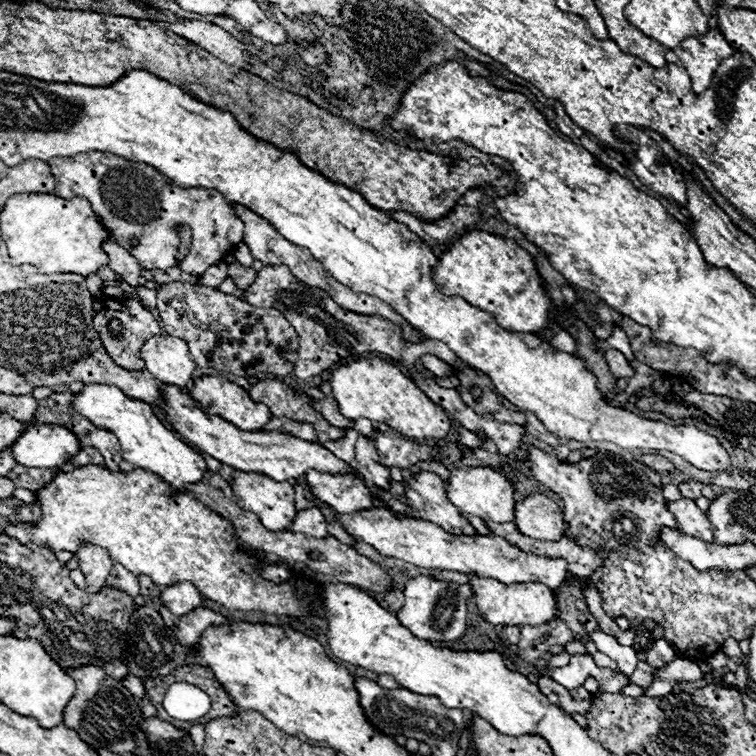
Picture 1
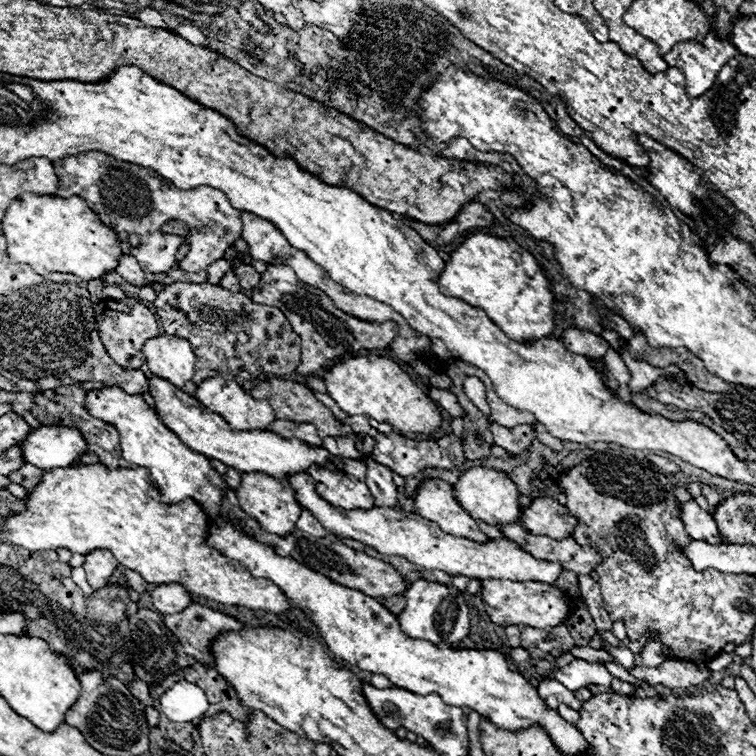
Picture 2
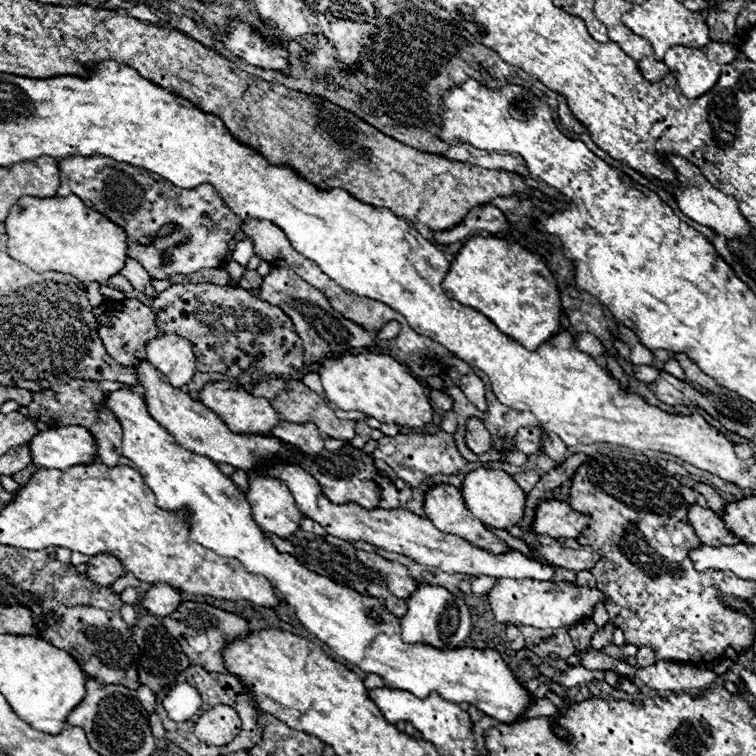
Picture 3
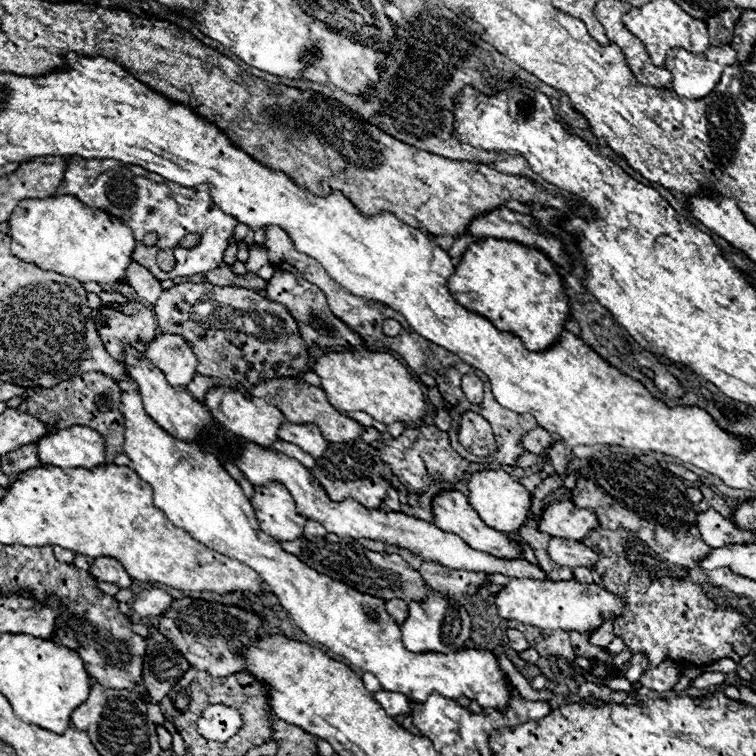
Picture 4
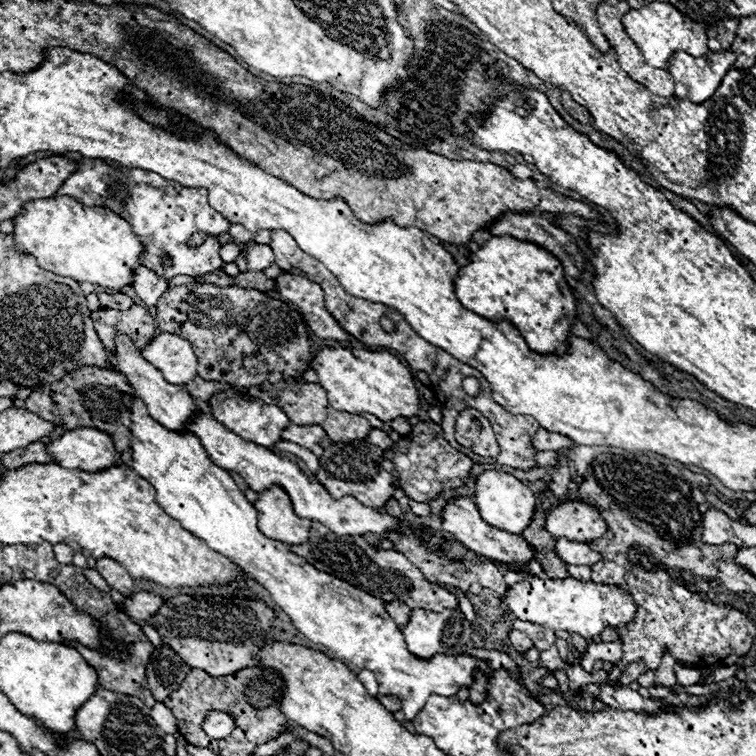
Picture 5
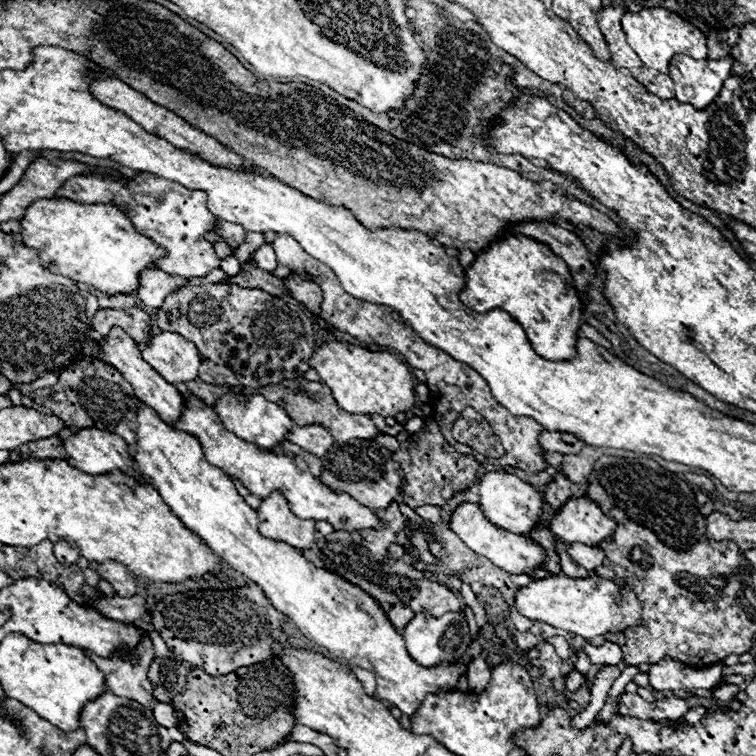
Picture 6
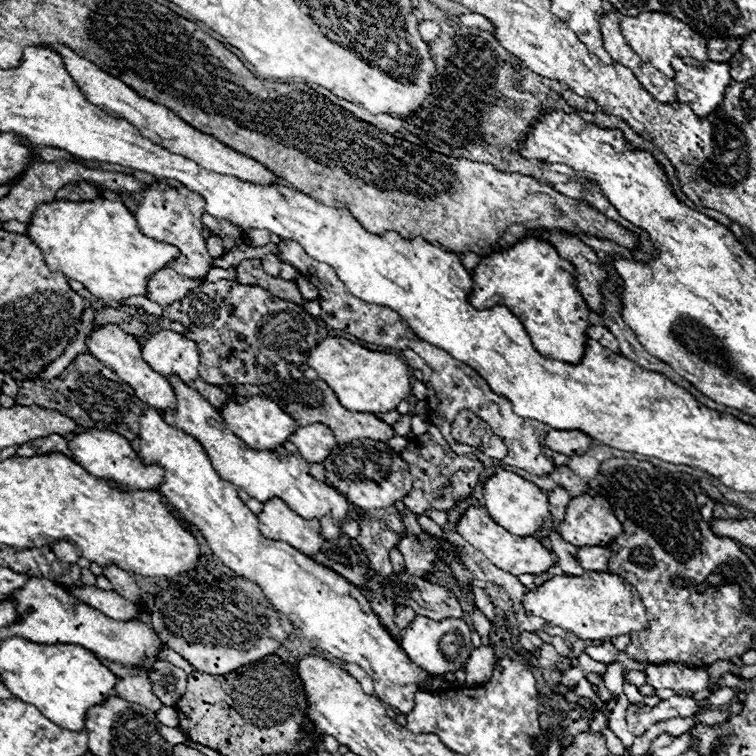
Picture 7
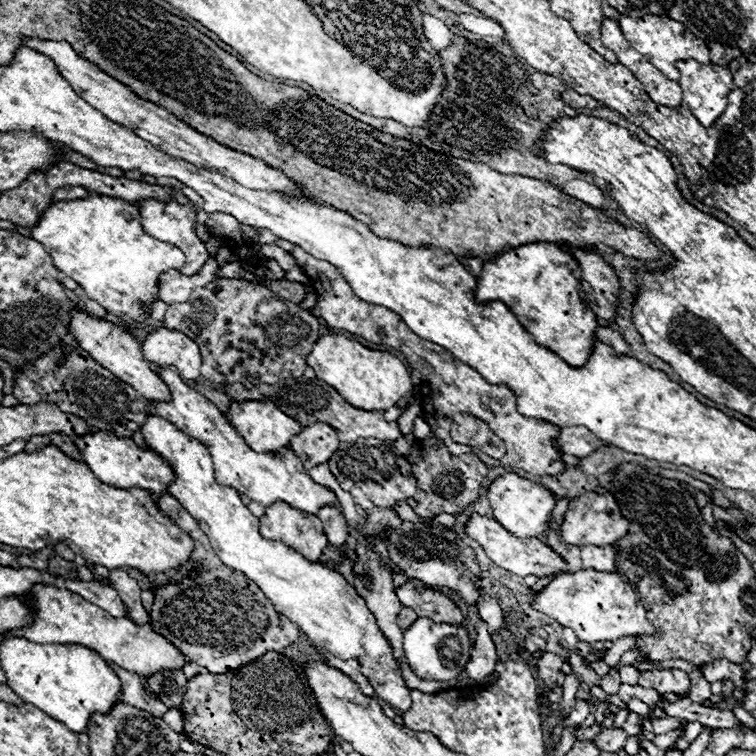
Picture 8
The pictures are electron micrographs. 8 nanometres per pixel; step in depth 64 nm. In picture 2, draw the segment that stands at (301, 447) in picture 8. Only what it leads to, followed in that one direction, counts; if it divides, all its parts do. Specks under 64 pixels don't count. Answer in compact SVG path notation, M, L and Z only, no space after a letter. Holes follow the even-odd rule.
M276 420L272 422L272 426L268 426L270 432L280 434L282 438L296 438L308 446L314 448L322 448L322 438L318 436L318 430L313 424L288 422L288 420Z

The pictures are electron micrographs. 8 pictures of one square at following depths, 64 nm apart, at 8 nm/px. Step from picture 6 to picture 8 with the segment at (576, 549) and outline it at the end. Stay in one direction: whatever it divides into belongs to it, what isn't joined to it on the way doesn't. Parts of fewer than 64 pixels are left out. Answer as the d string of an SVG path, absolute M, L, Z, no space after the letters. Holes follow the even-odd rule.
M582 546L582 568L594 568L604 572L616 570L616 548L610 546Z

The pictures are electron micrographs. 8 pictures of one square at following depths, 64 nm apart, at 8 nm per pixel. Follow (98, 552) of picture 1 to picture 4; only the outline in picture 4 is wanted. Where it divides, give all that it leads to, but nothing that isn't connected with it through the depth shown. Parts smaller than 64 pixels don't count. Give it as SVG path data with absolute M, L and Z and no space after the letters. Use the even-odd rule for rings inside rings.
M100 556L94 560L94 564L90 566L90 572L102 580L102 582L110 582L116 584L118 588L130 588L132 586L132 578L128 576L128 572L124 570L124 566L120 562L116 562L114 558L108 556Z

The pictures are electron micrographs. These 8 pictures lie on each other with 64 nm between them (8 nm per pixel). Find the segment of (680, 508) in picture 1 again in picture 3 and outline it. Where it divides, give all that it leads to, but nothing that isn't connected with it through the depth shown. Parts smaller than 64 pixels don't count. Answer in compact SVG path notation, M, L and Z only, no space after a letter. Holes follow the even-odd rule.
M692 504L690 512L688 512L688 520L692 522L700 542L706 546L718 548L724 544L730 546L730 544L742 542L740 538L730 534L730 530L724 526L724 520L710 508L700 508L698 504Z

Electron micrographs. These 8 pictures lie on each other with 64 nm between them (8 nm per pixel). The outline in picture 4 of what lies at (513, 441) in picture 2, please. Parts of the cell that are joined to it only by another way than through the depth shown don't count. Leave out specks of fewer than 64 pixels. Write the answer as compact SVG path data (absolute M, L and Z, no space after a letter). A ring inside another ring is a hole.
M536 428L536 430L532 430L532 432L528 432L524 438L522 438L522 442L524 442L524 448L528 450L528 452L534 452L534 454L542 454L544 450L548 450L550 446L554 446L556 442L564 442L560 436L556 436L556 434L548 434L544 428Z

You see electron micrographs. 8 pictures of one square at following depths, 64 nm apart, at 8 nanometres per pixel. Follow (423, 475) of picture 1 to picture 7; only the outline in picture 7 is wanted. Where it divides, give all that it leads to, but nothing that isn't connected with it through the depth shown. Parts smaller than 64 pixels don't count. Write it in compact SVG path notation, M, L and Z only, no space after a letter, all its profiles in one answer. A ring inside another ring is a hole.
M470 506L462 520L458 522L456 526L456 532L462 534L464 540L468 540L474 548L478 548L488 560L492 560L500 570L506 570L514 576L520 576L520 574L542 574L542 572L548 572L552 566L558 564L558 560L554 558L554 554L542 546L542 542L538 542L536 538L528 536L528 538L520 538L520 536L512 536L508 530L504 530L500 524L496 524L488 514L486 510L482 508L474 508Z

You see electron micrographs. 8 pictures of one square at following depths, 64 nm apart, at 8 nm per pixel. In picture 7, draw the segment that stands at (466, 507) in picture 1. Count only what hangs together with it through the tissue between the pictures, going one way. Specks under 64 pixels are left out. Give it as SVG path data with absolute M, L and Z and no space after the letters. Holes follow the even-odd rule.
M500 470L498 474L490 476L484 482L484 500L486 500L488 516L500 526L504 526L510 534L520 536L520 538L534 536L542 528L546 518L550 516L548 494L540 490L536 484L524 480L522 476L514 472L506 472L506 470Z

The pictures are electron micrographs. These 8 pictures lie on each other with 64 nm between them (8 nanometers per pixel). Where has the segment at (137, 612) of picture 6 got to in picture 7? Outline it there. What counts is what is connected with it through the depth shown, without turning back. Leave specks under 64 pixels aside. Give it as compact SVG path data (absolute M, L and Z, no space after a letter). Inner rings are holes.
M70 586L70 592L80 598L82 602L98 608L100 612L104 612L106 616L114 618L114 620L132 620L136 618L136 606L124 598L120 598L114 590L106 592L100 590L96 586Z

